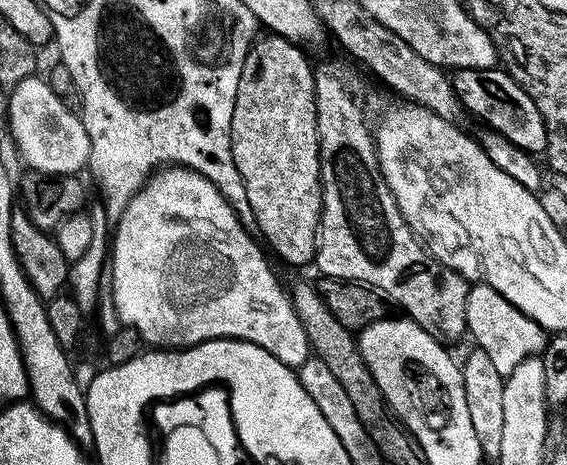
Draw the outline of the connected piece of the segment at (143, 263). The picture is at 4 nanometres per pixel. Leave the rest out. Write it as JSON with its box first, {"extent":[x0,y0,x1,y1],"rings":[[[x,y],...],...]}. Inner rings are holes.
{"extent":[111,165,311,369],"rings":[[[169,165],[150,175],[123,209],[121,220],[115,224],[115,230],[111,235],[114,303],[122,324],[126,327],[134,327],[145,338],[146,344],[157,349],[184,349],[193,347],[196,343],[206,343],[209,339],[241,339],[244,343],[254,343],[263,349],[267,349],[267,353],[271,353],[279,361],[283,361],[283,365],[294,369],[301,368],[311,357],[308,335],[304,332],[299,317],[296,316],[286,288],[281,288],[281,283],[277,280],[272,265],[265,260],[266,252],[263,250],[262,244],[256,238],[253,240],[245,231],[248,231],[246,224],[238,219],[229,202],[223,197],[223,193],[219,193],[216,185],[207,181],[207,177],[203,177],[199,172],[192,171],[190,167]]]}

